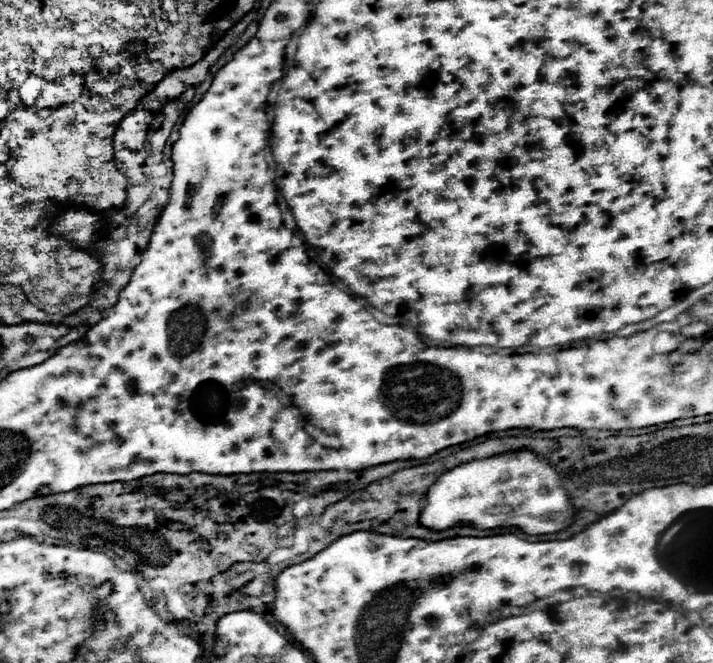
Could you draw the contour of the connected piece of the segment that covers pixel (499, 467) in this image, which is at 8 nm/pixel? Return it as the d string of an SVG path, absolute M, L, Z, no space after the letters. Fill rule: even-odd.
M502 452L484 460L470 460L444 472L426 492L426 504L420 510L420 526L430 530L446 530L458 524L474 524L478 528L516 526L530 536L552 534L568 528L574 520L570 496L560 484L560 476L550 460L532 452ZM492 506L510 506L512 512L488 514Z

